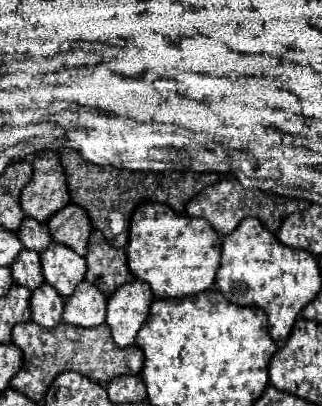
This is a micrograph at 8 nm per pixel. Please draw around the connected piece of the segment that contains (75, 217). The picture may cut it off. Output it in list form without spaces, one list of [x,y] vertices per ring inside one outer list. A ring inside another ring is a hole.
[[[68,204],[66,208],[58,210],[46,222],[46,226],[54,242],[72,248],[80,256],[86,256],[86,246],[88,246],[88,236],[92,232],[92,226],[84,208],[76,204]]]

